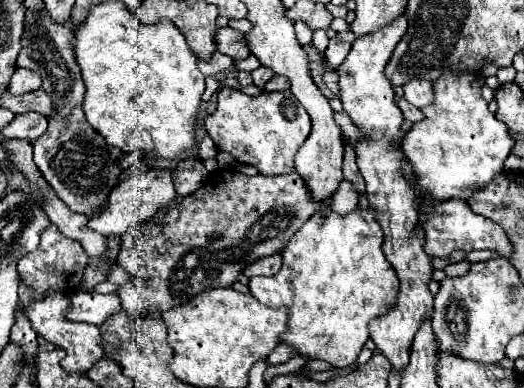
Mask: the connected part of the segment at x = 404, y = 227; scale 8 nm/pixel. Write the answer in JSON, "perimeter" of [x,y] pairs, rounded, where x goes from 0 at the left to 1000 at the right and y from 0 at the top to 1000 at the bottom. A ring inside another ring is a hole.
{"perimeter":[[[765,41],[754,52],[754,62],[742,62],[735,82],[712,82],[708,93],[681,98],[670,119],[670,134],[662,155],[647,170],[647,253],[655,263],[658,289],[670,299],[674,320],[685,335],[685,361],[677,371],[681,392],[681,428],[697,459],[700,474],[700,505],[704,531],[719,541],[719,567],[735,598],[731,619],[731,649],[746,686],[754,691],[761,711],[761,763],[758,784],[727,820],[716,820],[704,840],[704,861],[716,881],[716,892],[727,902],[727,912],[739,918],[746,933],[746,948],[754,959],[769,959],[781,938],[784,918],[784,887],[811,830],[811,814],[826,799],[826,758],[819,753],[819,727],[826,711],[823,660],[811,655],[807,603],[788,603],[792,577],[800,577],[800,526],[792,521],[792,490],[777,469],[769,448],[773,428],[773,397],[765,387],[769,366],[769,289],[754,268],[754,237],[735,196],[739,155],[750,144],[754,119],[761,113],[765,93],[777,77],[777,46]]]}

